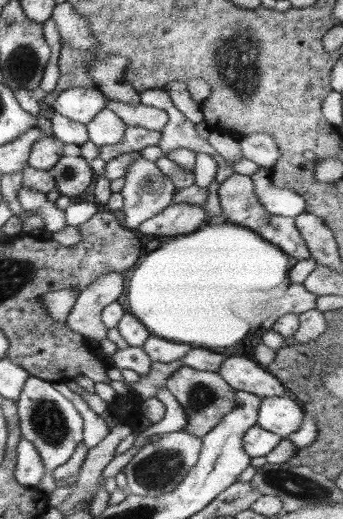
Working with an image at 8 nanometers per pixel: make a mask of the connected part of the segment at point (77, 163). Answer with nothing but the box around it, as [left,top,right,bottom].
[49,155,94,199]

